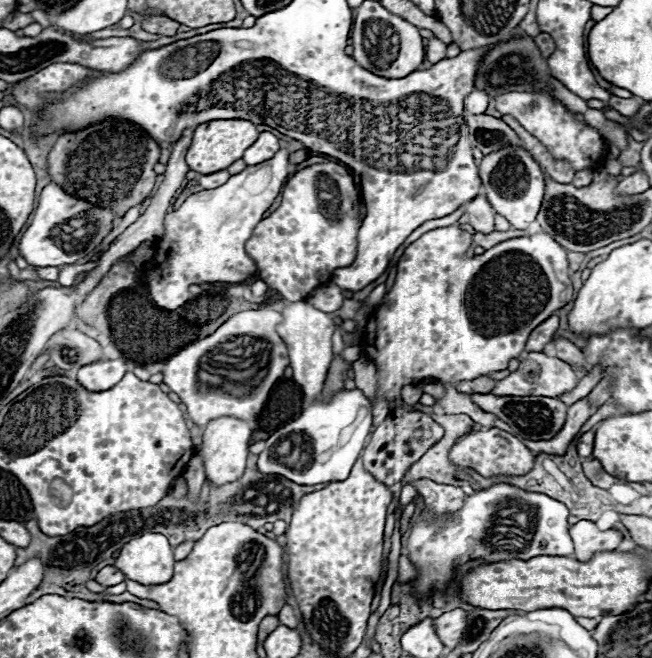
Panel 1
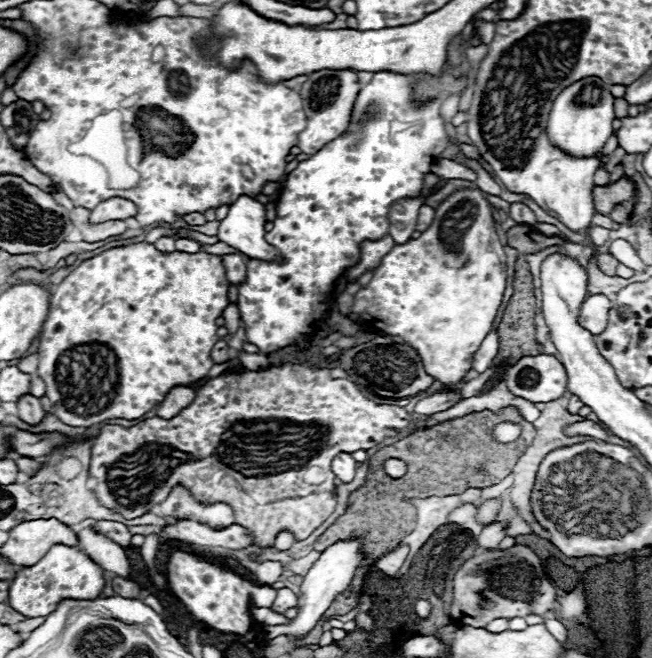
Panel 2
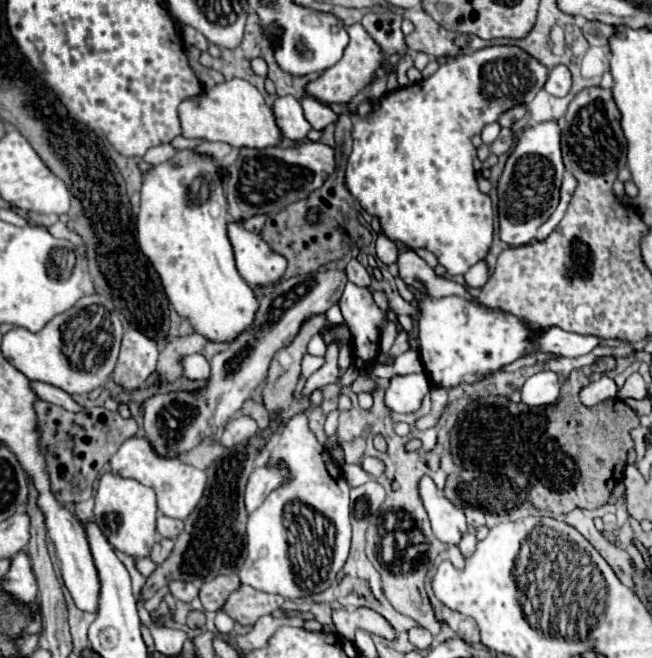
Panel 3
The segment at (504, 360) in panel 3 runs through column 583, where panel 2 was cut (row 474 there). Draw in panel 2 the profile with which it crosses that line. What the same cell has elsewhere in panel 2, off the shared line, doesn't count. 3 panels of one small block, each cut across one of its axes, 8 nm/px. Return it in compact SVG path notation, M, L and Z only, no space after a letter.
M340 452L332 462L332 472L340 482L350 482L356 474L356 468L358 468L358 462L352 458L352 454L346 454L346 452Z

